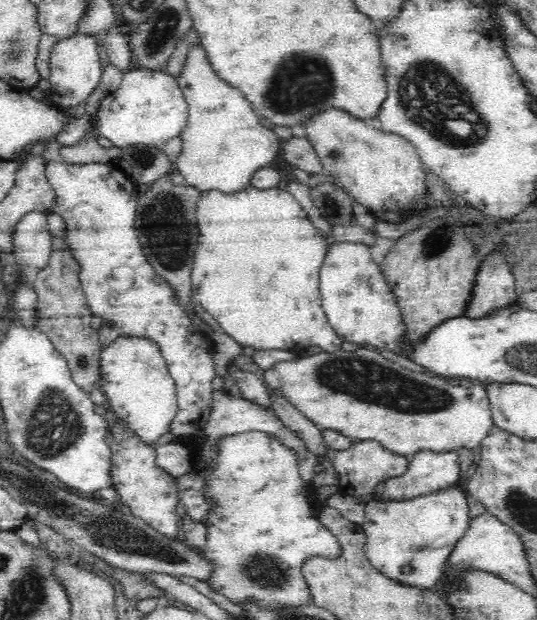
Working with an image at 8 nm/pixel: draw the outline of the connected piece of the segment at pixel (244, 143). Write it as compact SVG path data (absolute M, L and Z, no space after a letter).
M191 43L188 47L186 60L176 77L183 96L189 105L186 127L182 130L183 148L175 167L186 178L186 185L200 192L220 190L224 193L234 193L250 185L254 173L268 166L280 151L280 141L274 130L267 129L260 122L260 116L254 111L252 104L237 88L220 79L211 66L206 51L201 43Z

